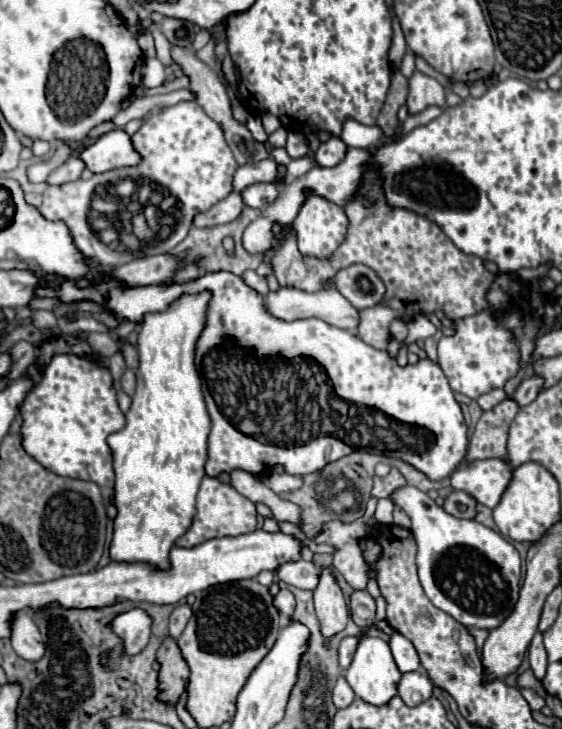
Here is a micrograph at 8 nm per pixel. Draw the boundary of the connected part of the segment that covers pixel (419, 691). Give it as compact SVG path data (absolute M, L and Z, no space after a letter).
M407 672L399 682L399 696L407 706L417 706L431 698L433 682L423 672Z

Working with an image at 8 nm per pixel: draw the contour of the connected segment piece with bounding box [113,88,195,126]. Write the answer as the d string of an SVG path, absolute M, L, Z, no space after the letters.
M183 88L183 90L177 90L177 92L169 92L169 94L155 94L155 96L143 96L143 98L135 98L129 108L121 110L113 122L117 126L123 126L127 124L129 120L133 118L143 118L147 112L155 110L155 108L163 108L163 106L173 106L177 102L183 102L183 100L195 100L195 94L191 94L191 90Z

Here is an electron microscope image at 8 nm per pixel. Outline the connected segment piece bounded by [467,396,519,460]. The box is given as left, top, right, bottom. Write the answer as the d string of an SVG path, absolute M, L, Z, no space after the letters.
M507 396L495 408L491 408L489 412L483 412L469 440L467 460L481 460L491 456L505 458L507 434L517 410L519 410L519 404Z

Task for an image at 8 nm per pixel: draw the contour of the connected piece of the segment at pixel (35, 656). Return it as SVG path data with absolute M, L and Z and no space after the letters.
M17 612L13 620L13 634L11 634L13 650L27 662L39 662L45 654L43 638L39 628L35 626L33 618L27 612Z

